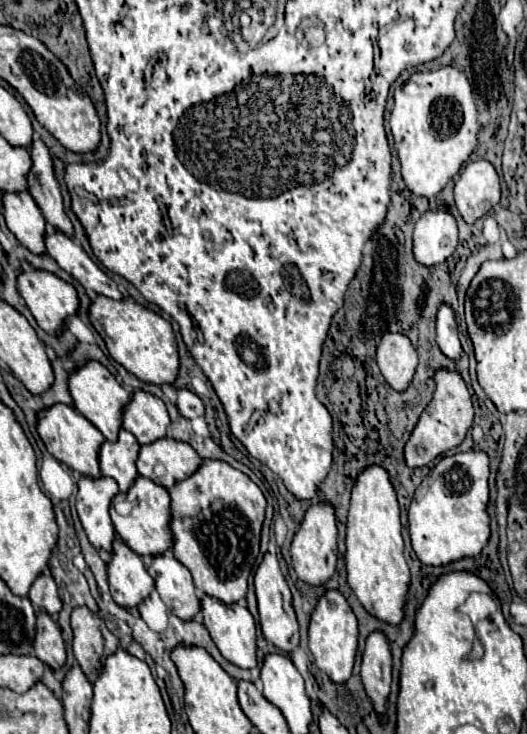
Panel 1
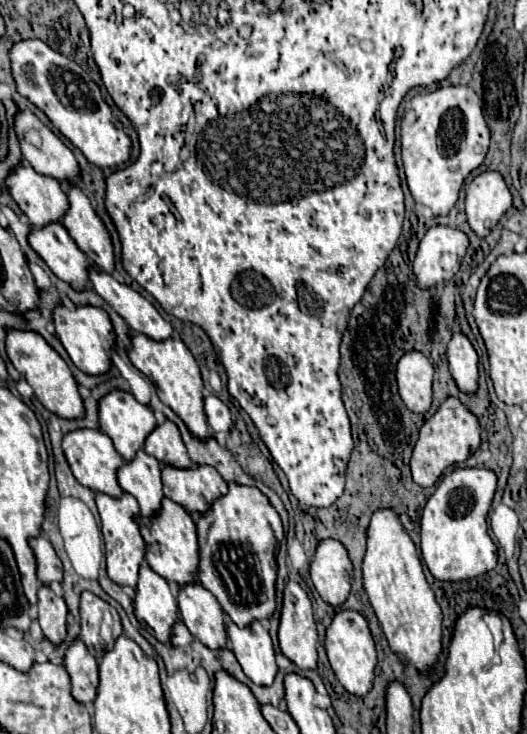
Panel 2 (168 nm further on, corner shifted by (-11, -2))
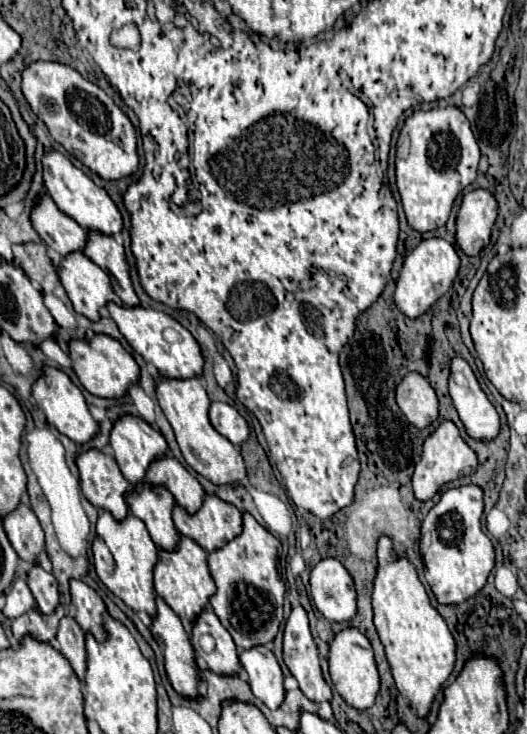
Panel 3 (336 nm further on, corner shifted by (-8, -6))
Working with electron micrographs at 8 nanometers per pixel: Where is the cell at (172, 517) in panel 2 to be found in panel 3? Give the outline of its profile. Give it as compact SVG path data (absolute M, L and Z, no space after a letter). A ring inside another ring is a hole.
M181 536L181 542L173 552L159 548L159 562L155 566L155 592L179 618L193 624L209 606L213 590L217 588L213 586L213 578L209 574L207 552L201 546L197 546L191 538Z

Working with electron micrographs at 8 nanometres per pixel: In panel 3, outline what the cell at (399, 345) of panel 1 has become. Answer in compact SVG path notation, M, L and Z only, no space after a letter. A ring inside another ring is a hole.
M409 372L397 386L397 406L417 428L427 428L439 416L435 390L417 372Z

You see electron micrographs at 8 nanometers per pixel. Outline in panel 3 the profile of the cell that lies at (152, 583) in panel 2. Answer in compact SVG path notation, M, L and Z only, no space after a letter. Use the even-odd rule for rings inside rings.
M157 598L157 618L153 618L151 632L165 654L167 678L169 678L171 686L175 688L175 692L185 696L185 698L191 698L191 700L199 698L199 688L197 688L199 686L199 674L197 674L197 662L195 662L195 654L193 654L191 636L185 630L185 626L181 624L181 618L161 598Z

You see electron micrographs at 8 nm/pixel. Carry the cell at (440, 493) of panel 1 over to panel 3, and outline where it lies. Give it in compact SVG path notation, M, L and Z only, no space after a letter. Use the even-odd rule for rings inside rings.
M461 486L443 492L441 500L429 510L421 526L421 556L425 562L425 578L439 604L461 604L467 598L473 598L487 582L487 576L493 570L495 552L491 540L481 530L483 514L483 490L479 486Z

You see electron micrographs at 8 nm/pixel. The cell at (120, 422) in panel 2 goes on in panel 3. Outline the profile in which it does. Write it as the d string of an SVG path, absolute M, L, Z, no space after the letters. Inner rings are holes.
M123 416L111 430L111 448L123 476L135 486L143 482L151 462L163 458L169 446L163 434L141 418Z

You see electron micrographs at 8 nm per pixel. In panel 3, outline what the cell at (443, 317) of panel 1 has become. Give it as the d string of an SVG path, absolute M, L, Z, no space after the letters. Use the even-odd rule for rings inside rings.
M463 358L451 362L449 394L457 408L457 414L473 440L491 442L501 432L499 414L481 390L471 366Z

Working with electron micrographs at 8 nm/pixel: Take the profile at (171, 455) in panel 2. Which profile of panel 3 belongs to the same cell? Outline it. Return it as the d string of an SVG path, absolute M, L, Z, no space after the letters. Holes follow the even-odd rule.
M165 456L161 460L155 460L147 472L147 484L157 488L167 488L175 504L181 506L187 514L195 514L205 500L205 492L199 486L199 482L171 456Z

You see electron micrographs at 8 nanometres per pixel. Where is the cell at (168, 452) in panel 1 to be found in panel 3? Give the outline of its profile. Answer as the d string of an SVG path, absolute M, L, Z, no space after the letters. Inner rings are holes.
M205 496L205 502L203 502L201 510L195 512L195 514L187 514L183 508L175 506L173 520L175 520L177 530L183 536L193 538L207 552L219 550L221 546L225 546L225 542L231 542L233 538L237 538L237 534L241 534L241 512L235 506L219 500L217 496Z

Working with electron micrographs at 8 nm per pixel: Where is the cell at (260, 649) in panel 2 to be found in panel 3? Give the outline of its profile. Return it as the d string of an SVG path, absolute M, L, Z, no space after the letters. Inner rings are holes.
M255 646L251 650L239 650L239 660L249 674L253 694L265 702L267 708L277 710L285 700L283 672L267 646Z

